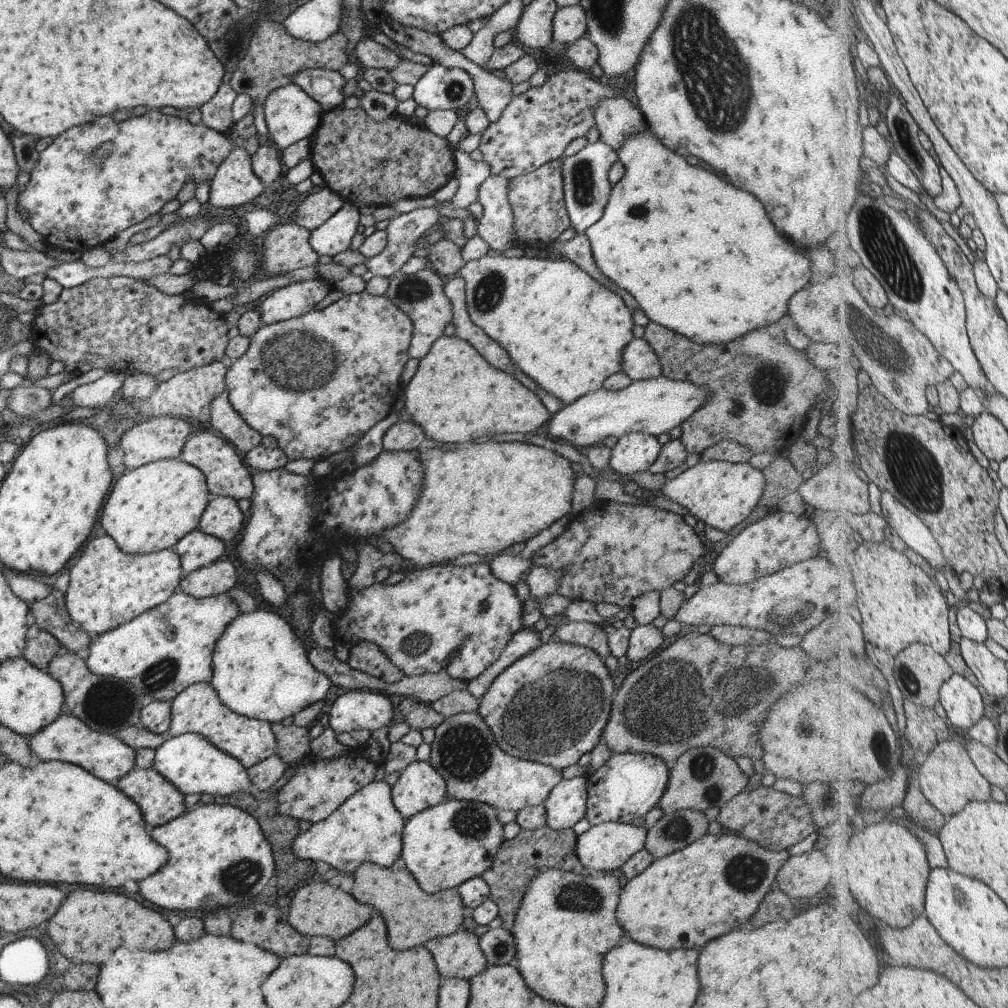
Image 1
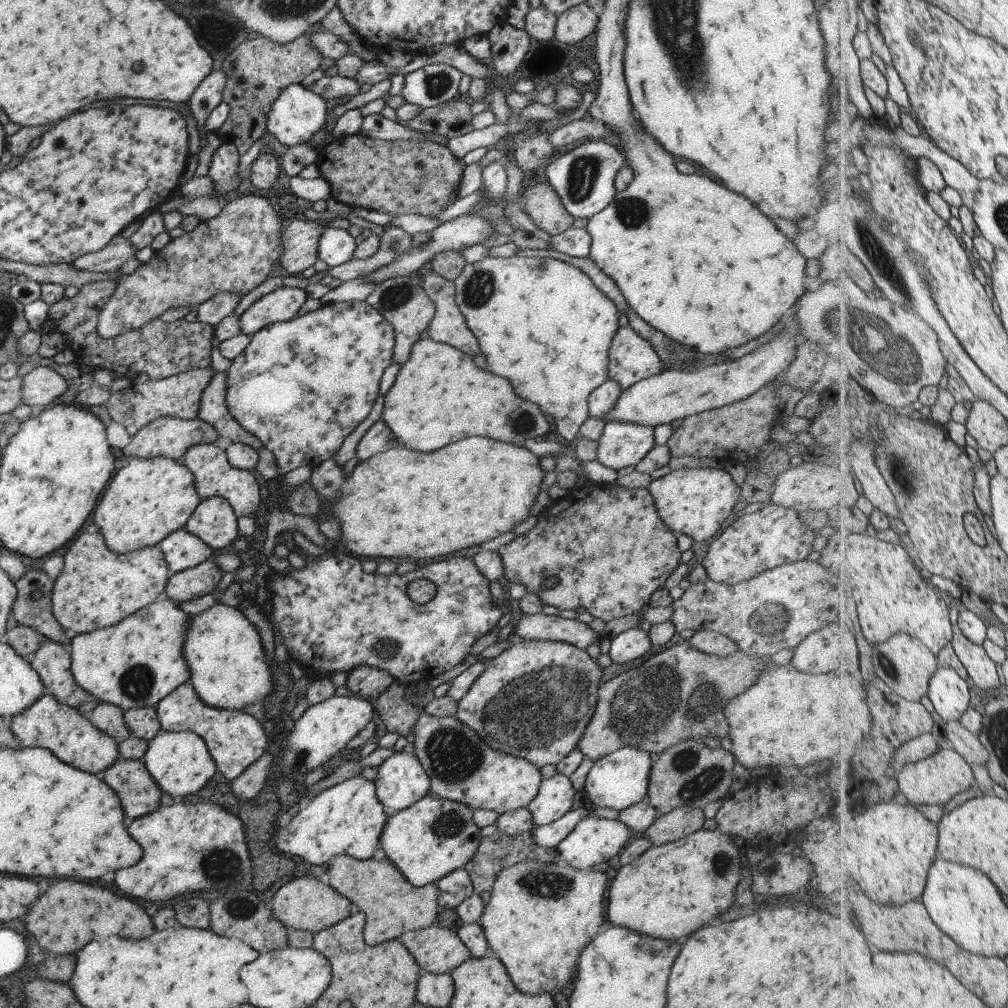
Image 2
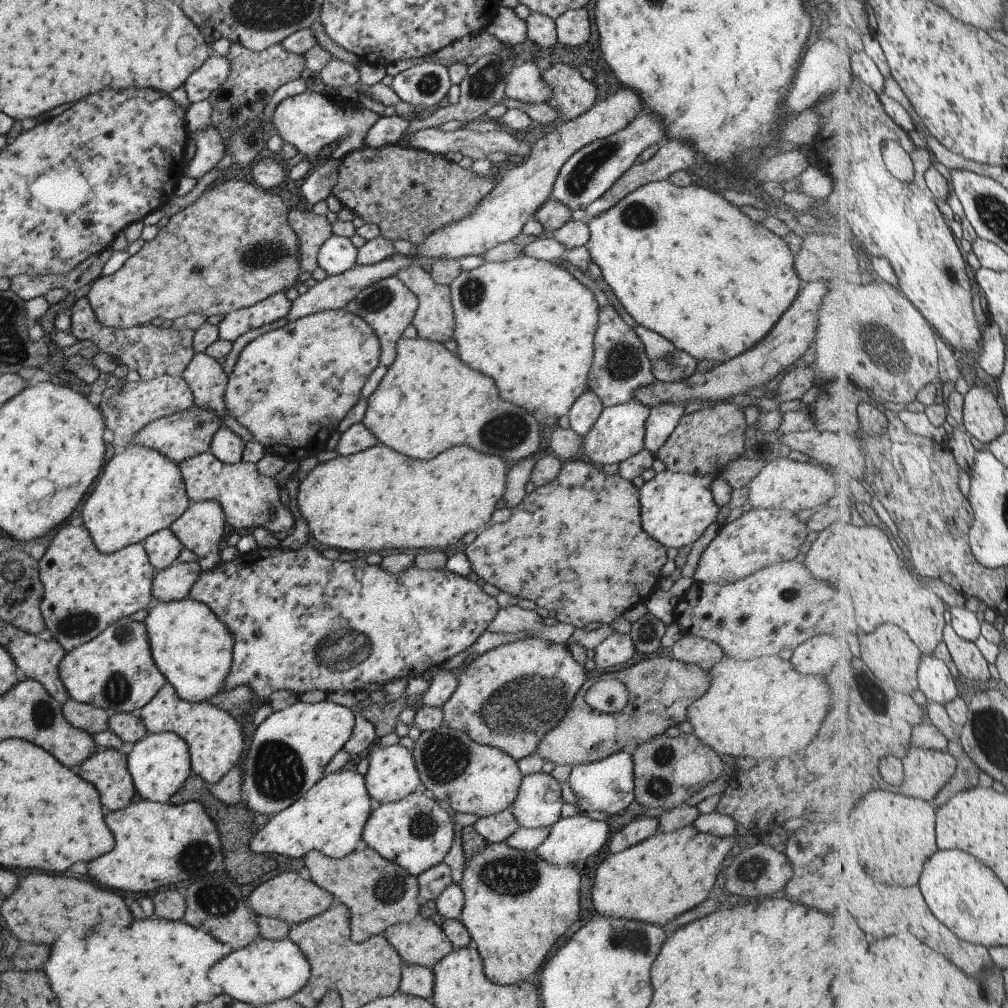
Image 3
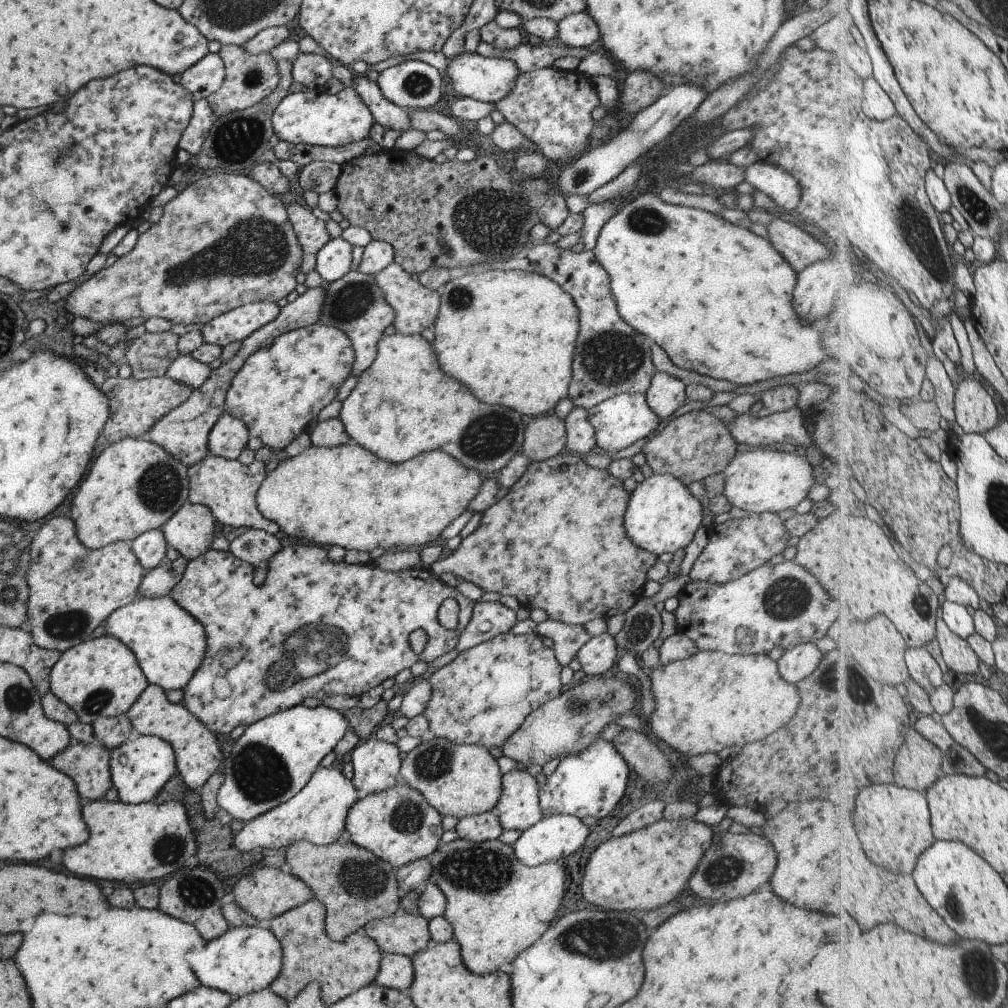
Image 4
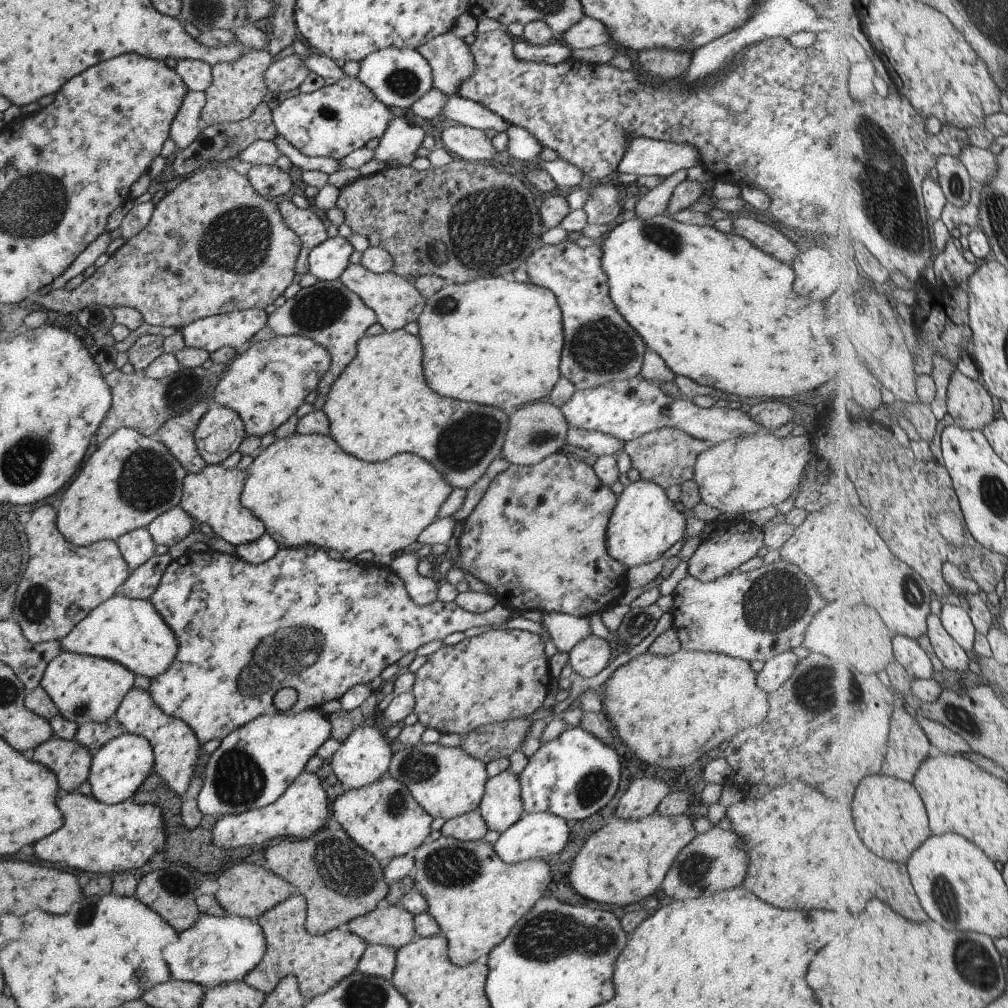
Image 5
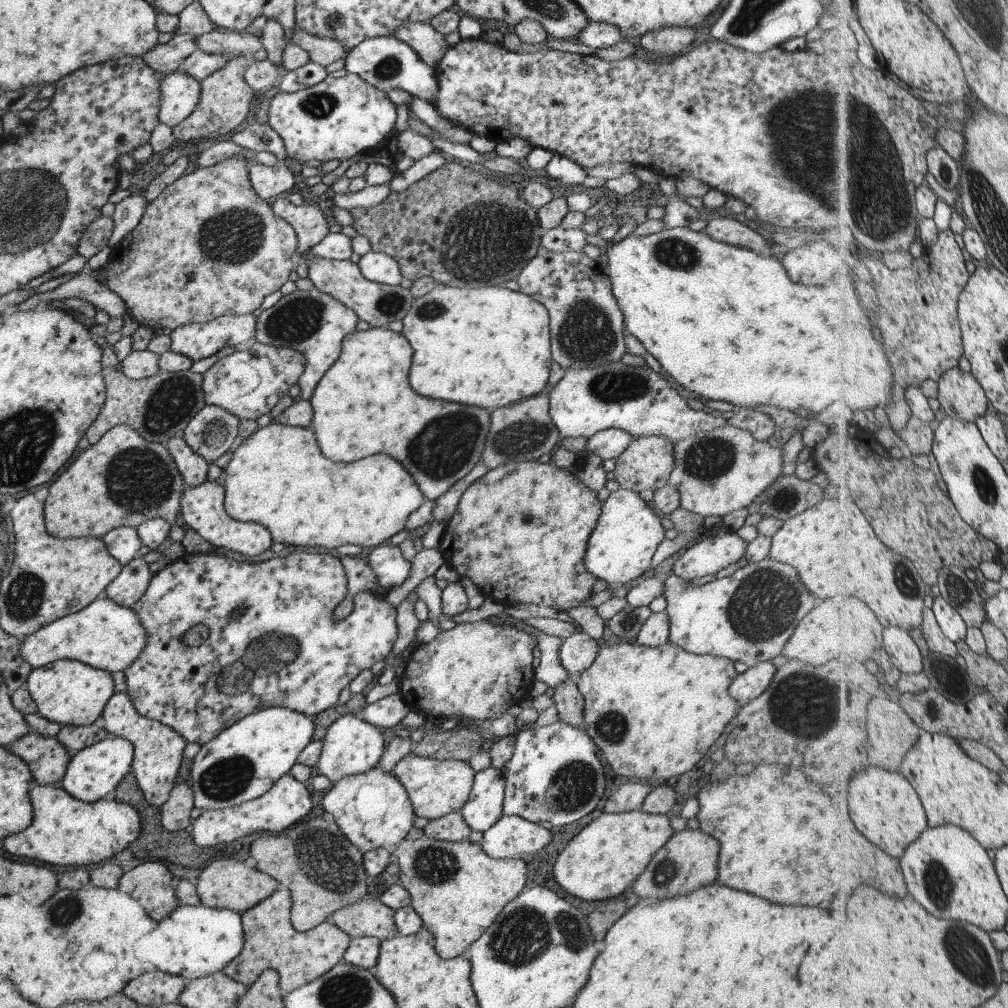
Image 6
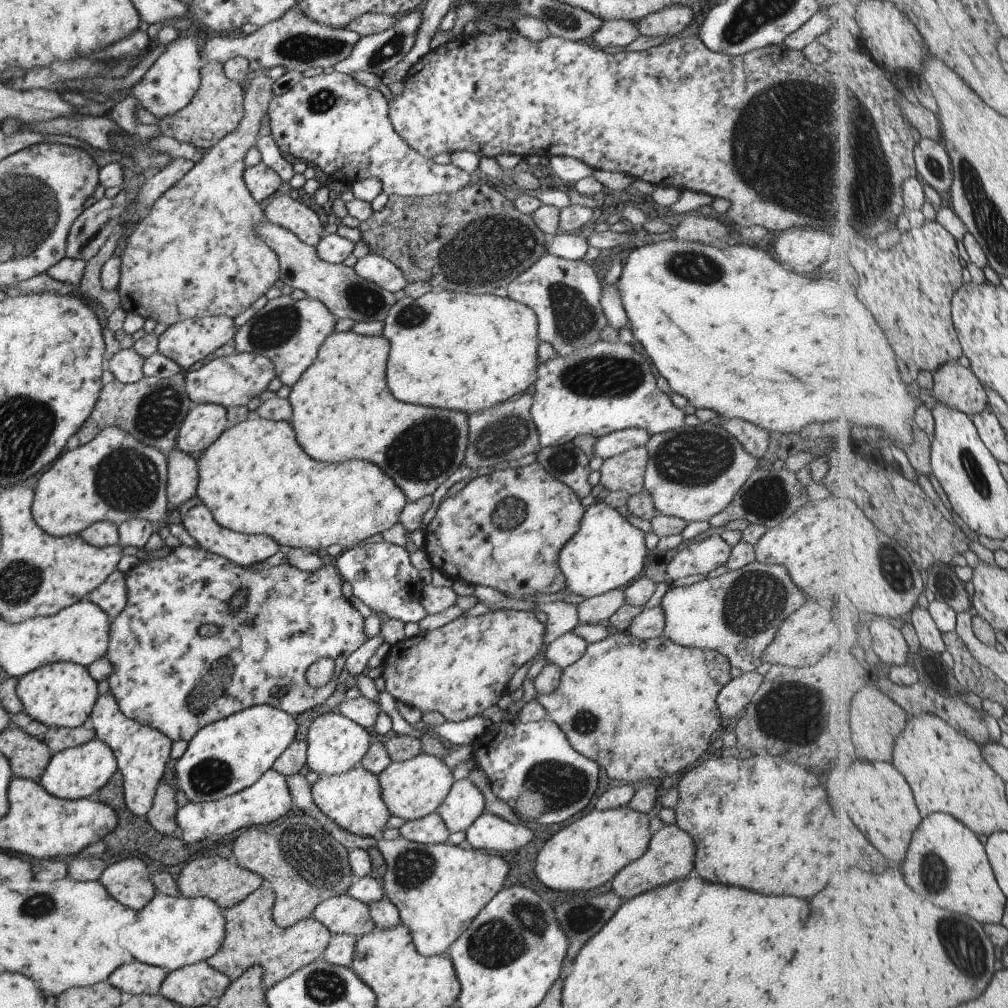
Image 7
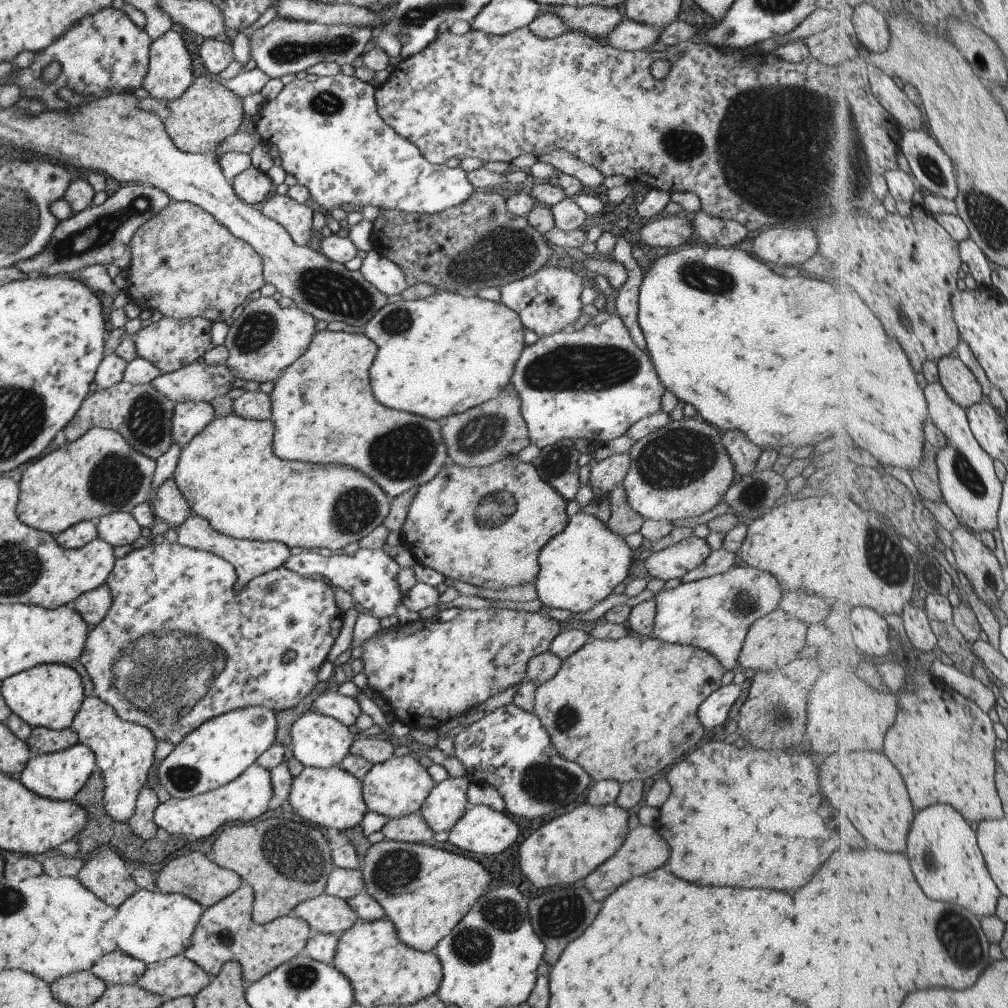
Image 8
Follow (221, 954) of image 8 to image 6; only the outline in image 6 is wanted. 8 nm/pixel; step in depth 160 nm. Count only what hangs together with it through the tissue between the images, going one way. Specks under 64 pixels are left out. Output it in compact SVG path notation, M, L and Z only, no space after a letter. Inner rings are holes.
M285 887L275 890L269 898L240 913L240 919L244 945L236 958L226 964L221 972L248 987L264 970L274 970L278 974L278 987L283 995L310 983L342 962L343 953L351 939L329 920L308 931L297 932L290 923L289 894Z

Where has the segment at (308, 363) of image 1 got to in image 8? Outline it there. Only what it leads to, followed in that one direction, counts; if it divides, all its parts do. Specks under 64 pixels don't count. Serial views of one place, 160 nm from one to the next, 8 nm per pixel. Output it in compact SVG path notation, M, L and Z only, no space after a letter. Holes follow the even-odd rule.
M193 361L176 371L159 375L150 383L157 392L174 403L210 403L215 397L227 394L234 379L234 374L225 363L210 365Z

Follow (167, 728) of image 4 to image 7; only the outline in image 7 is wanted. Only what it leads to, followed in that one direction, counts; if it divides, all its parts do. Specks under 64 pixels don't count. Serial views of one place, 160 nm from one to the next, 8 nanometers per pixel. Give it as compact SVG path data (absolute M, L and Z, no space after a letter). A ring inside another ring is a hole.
M109 692L97 697L89 713L87 724L93 729L94 738L102 740L116 756L117 771L122 776L122 791L126 807L134 815L145 816L151 808L159 780L163 778L172 740L157 729L126 717L118 709L116 700Z

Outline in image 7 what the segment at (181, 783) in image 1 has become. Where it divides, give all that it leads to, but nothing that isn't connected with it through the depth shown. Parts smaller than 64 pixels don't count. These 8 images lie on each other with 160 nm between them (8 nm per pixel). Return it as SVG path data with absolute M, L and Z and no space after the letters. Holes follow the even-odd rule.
M93 738L82 745L53 753L37 782L60 799L89 799L95 797L117 770L116 756L111 748L102 740Z

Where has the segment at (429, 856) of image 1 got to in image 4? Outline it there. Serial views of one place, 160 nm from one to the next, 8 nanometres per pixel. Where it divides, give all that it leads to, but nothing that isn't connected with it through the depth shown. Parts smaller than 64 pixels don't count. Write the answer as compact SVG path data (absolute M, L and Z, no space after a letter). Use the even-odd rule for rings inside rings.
M407 784L368 794L359 799L349 810L344 830L350 841L372 852L376 857L398 869L407 863L427 858L440 845L441 815L425 797Z

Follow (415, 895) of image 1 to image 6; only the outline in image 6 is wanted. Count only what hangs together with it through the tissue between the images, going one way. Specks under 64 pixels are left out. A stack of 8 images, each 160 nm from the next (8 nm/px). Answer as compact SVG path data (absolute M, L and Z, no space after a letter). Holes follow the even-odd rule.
M328 816L310 820L305 818L280 833L262 832L262 835L250 844L249 852L253 860L257 862L257 869L274 878L279 887L283 886L291 892L293 904L290 910L290 923L299 933L328 920L332 912L367 897L367 885L370 878L363 868L362 854Z

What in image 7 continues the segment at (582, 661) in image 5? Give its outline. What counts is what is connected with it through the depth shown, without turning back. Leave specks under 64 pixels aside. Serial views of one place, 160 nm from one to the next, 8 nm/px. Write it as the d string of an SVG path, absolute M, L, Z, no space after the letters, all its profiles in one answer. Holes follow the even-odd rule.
M566 632L549 643L544 657L549 663L564 669L577 662L585 649L585 640L571 632Z

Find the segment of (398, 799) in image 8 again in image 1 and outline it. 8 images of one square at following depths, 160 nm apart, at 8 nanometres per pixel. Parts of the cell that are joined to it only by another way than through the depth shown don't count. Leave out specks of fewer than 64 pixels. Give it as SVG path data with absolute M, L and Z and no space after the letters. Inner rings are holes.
M477 712L459 713L444 720L434 729L435 738L429 744L428 764L445 782L449 799L475 801L497 810L517 812L543 803L549 790L561 782L561 772L543 763L517 759L499 750L487 724Z

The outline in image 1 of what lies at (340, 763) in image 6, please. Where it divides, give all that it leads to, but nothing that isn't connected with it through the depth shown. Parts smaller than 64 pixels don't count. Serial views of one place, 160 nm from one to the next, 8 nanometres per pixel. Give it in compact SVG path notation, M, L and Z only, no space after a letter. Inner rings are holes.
M413 760L399 773L397 781L391 786L391 802L403 821L447 798L445 796L445 782L440 779L435 768L430 766L427 761Z

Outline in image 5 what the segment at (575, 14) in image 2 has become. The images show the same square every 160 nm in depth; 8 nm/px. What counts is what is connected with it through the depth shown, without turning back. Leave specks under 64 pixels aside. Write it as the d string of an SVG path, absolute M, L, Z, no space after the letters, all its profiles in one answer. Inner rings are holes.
M581 17L579 22L572 24L563 34L563 43L572 49L588 49L597 45L605 45L609 36L604 26L597 19Z

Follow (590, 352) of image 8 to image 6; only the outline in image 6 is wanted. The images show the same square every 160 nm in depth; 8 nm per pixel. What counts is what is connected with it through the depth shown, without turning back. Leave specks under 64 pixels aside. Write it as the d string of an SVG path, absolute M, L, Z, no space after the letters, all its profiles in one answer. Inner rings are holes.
M621 361L606 367L591 367L584 369L567 369L562 378L553 387L546 389L548 396L548 413L558 430L560 438L583 436L588 439L603 429L621 429L632 438L663 437L676 443L691 435L711 432L724 427L726 420L721 416L711 416L703 410L694 410L686 404L685 394L669 380L657 375L648 366L625 366Z

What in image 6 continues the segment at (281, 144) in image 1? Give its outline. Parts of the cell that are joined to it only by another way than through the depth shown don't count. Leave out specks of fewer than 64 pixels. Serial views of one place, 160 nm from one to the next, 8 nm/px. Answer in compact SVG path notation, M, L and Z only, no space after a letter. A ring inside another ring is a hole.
M346 73L338 78L326 75L321 82L309 88L289 94L279 91L269 103L266 123L281 137L286 156L293 160L304 163L309 160L326 162L337 158L337 160L343 161L359 152L375 148L387 136L395 136L393 124L395 124L397 112L393 105L383 91L367 84L356 74Z

